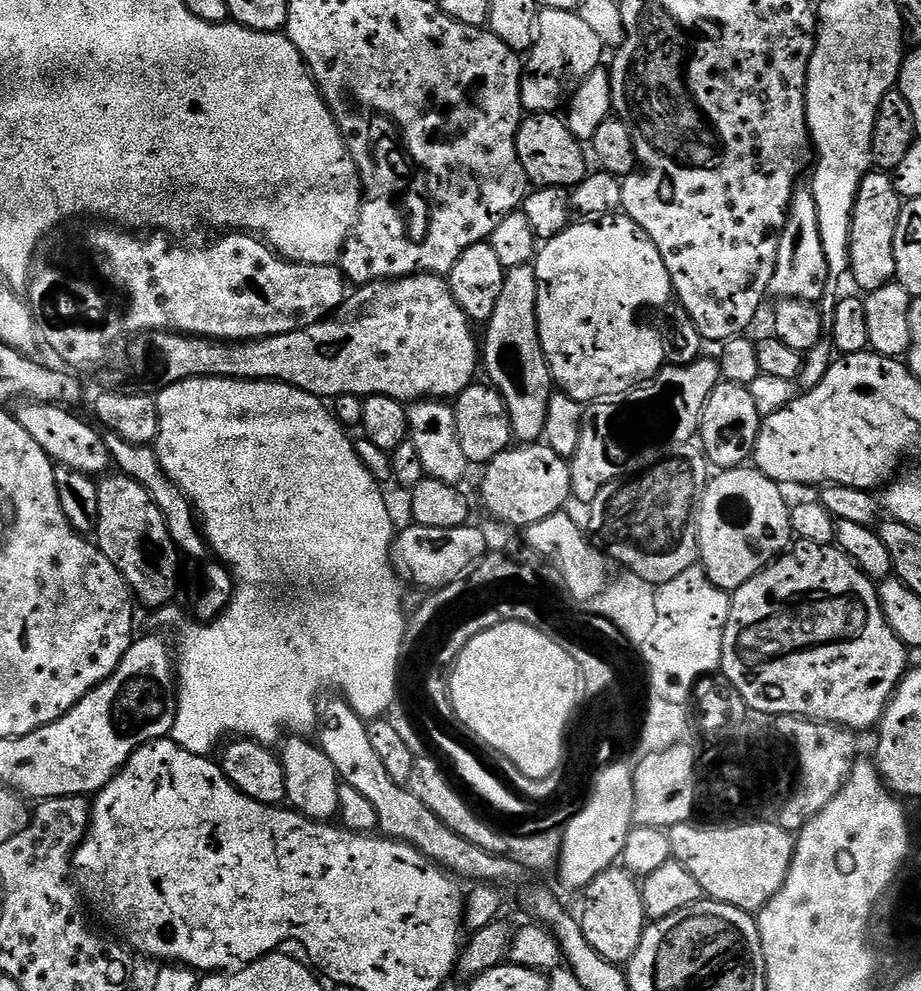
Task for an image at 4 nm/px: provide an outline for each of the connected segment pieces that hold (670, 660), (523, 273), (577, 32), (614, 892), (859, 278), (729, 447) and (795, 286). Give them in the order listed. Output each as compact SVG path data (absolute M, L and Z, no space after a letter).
M697 566L659 585L656 601L658 622L654 622L650 638L639 645L638 652L644 655L647 679L656 681L656 689L667 701L684 706L693 699L697 682L719 669L732 598L724 589L710 582L703 567Z
M532 264L507 269L502 295L498 298L498 306L494 306L494 314L489 318L486 331L482 336L482 368L488 371L487 379L493 388L499 390L506 402L511 416L512 435L520 442L536 442L544 435L546 418L550 400L554 395L554 381L552 371L548 365L546 354L542 350L542 342L538 334L536 321L536 303L538 302L538 282L536 269Z
M543 9L536 29L536 41L532 43L531 52L526 56L526 67L522 72L520 81L520 107L525 113L557 111L556 107L563 105L569 99L571 93L576 91L577 86L598 67L601 67L600 60L606 55L606 49L598 34L582 22L579 11L567 12L566 10Z
M623 866L607 868L586 889L588 901L584 904L584 913L578 919L586 934L586 942L602 954L611 964L627 965L634 958L638 946L642 942L642 934L646 927L644 903L640 893L640 884Z
M872 170L869 171L866 178L862 178L862 186L858 188L858 198L854 204L854 214L852 215L852 226L850 228L850 280L853 280L853 282L861 288L861 290L859 289L861 293L867 294L873 292L874 290L878 290L882 286L886 286L887 284L893 283L893 281L896 280L896 263L894 262L894 234L898 230L898 218L900 217L901 207L902 201L900 199L900 195L894 186L891 175L889 175L887 171Z
M727 382L717 384L704 407L704 419L700 421L698 436L701 441L704 439L704 455L720 470L747 465L756 450L761 419L758 406L754 406L751 387Z
M800 190L792 198L792 206L788 210L788 225L784 227L782 242L778 246L778 262L774 270L774 278L768 287L769 293L780 300L811 300L819 302L830 288L830 277L826 266L826 254L822 254L822 237L818 235L818 210L811 191Z

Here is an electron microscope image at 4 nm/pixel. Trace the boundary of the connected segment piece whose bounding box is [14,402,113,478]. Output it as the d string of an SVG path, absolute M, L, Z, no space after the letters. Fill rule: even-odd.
M24 402L17 408L20 409L15 409L14 415L18 423L22 426L22 430L26 430L26 434L30 434L30 438L34 438L34 442L38 442L38 446L42 446L42 450L46 450L49 458L59 465L59 467L70 468L75 472L81 472L93 478L103 477L113 467L112 451L109 450L104 441L105 433L95 423L92 423L93 425L87 424L82 417L75 416L72 413L75 411L58 404Z

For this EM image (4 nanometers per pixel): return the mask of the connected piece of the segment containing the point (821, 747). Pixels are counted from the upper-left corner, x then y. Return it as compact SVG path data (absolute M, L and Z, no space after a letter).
M777 716L782 728L788 728L797 736L797 744L801 745L801 756L804 764L804 784L800 795L793 804L777 811L776 822L782 829L793 834L799 833L807 820L824 811L829 802L842 790L844 783L850 778L852 767L856 765L860 744L856 741L857 733L840 724L821 724L818 720L806 720L800 716Z

